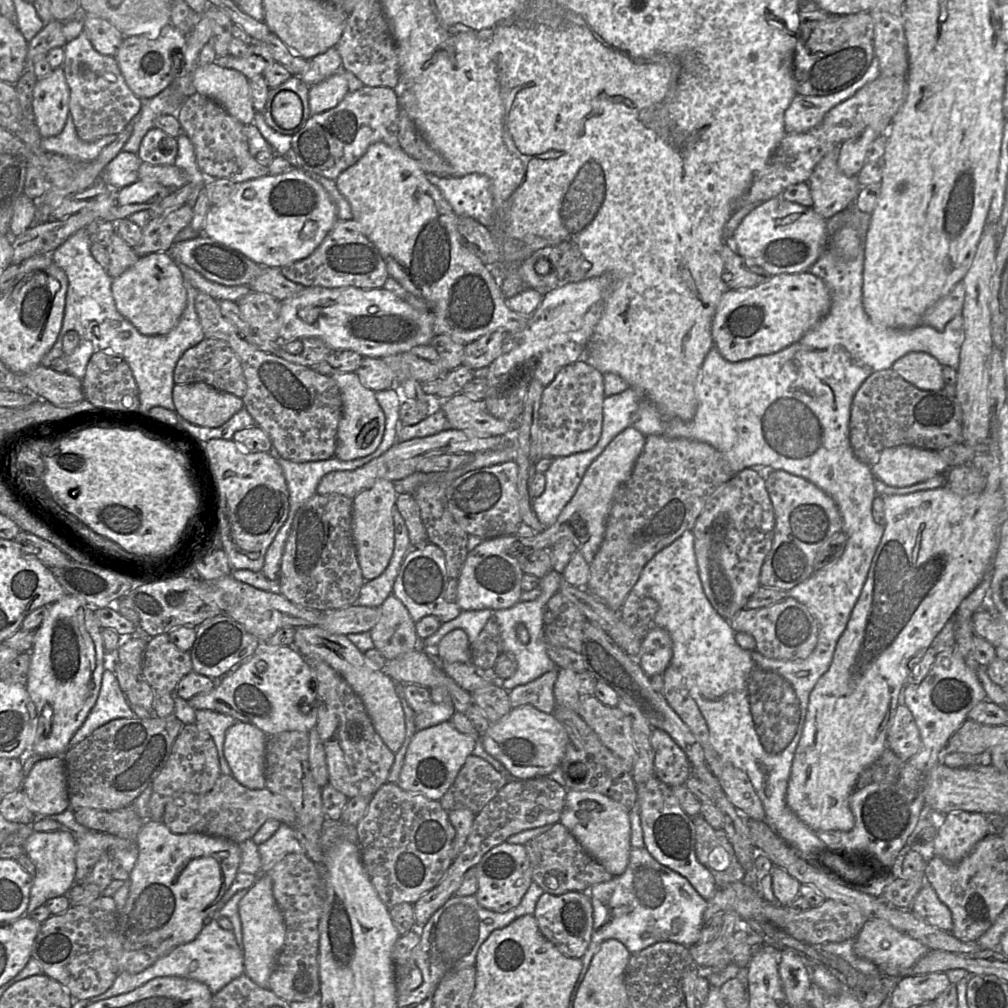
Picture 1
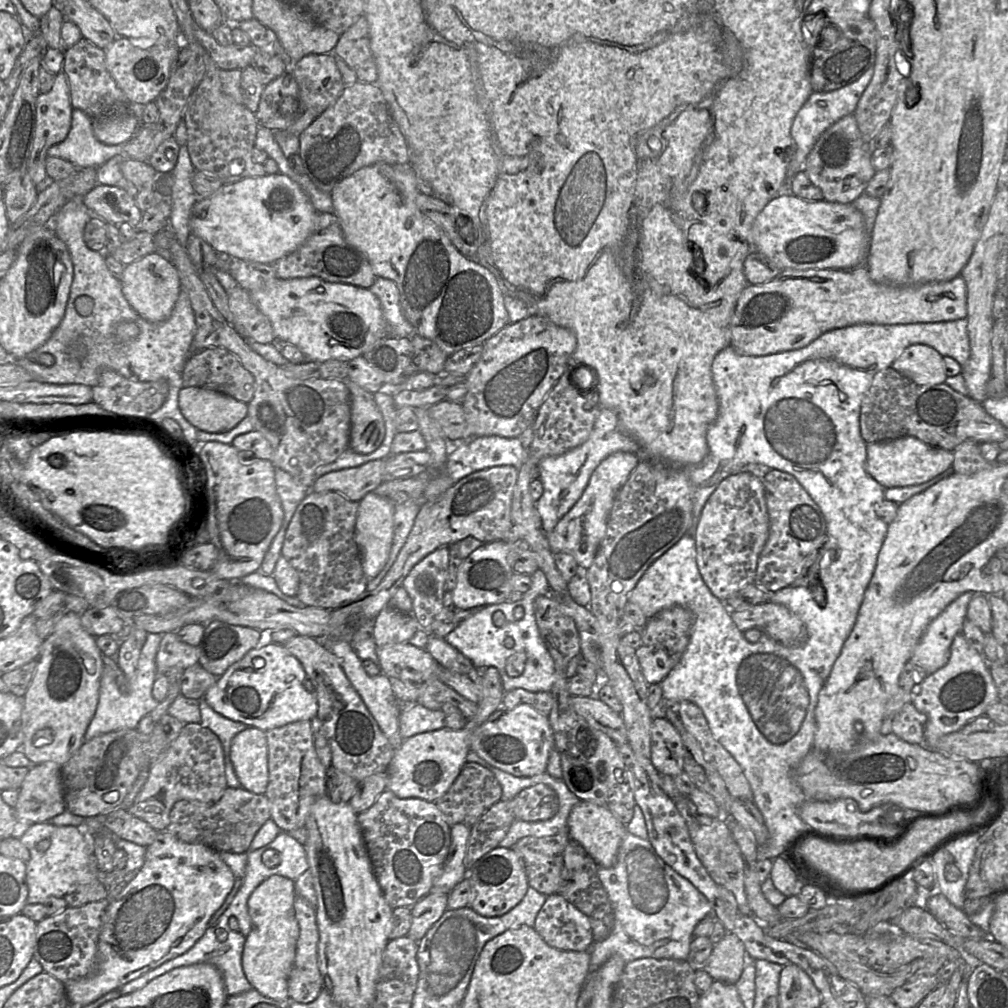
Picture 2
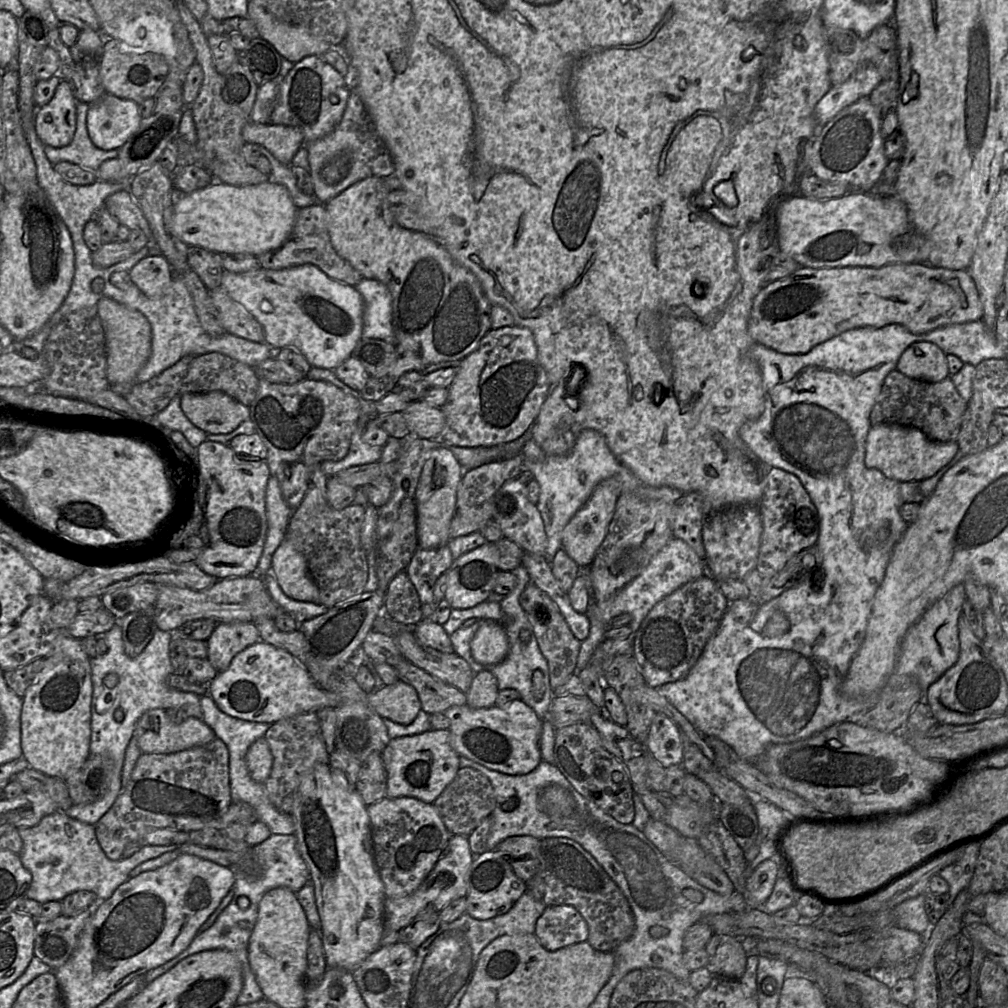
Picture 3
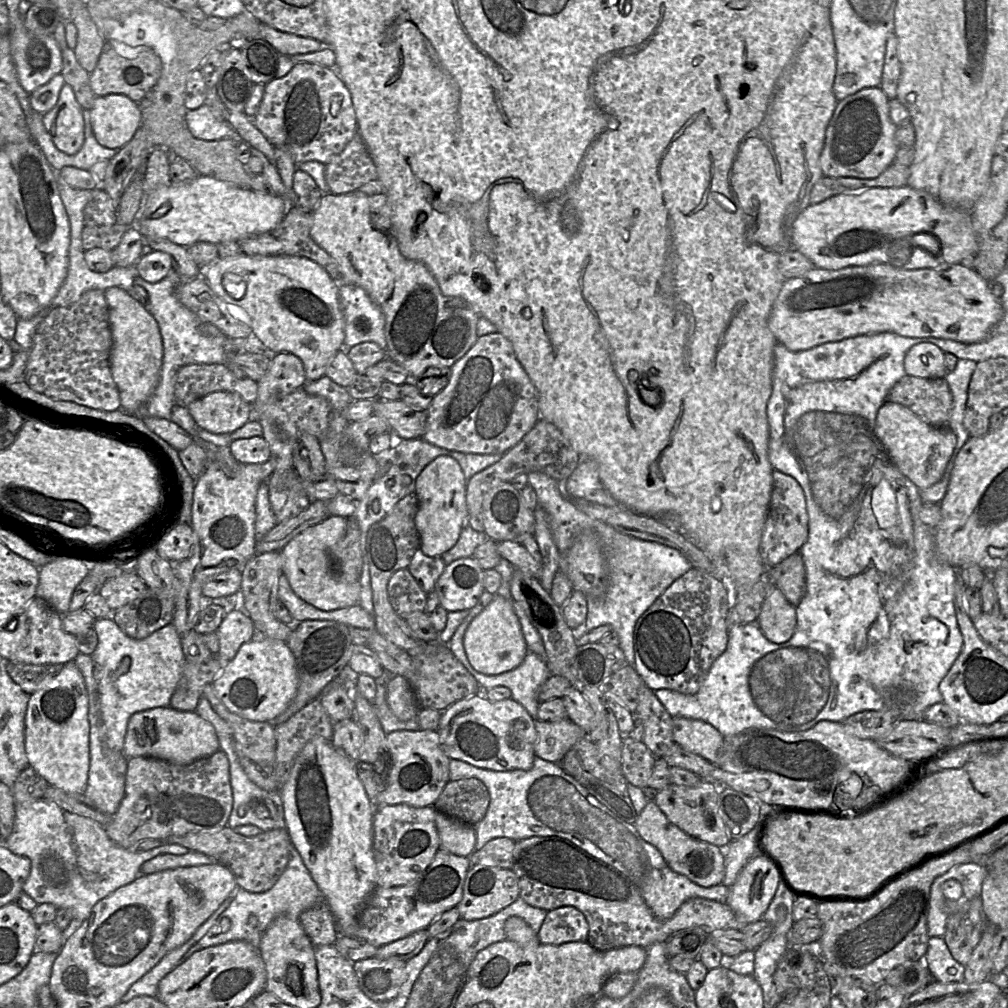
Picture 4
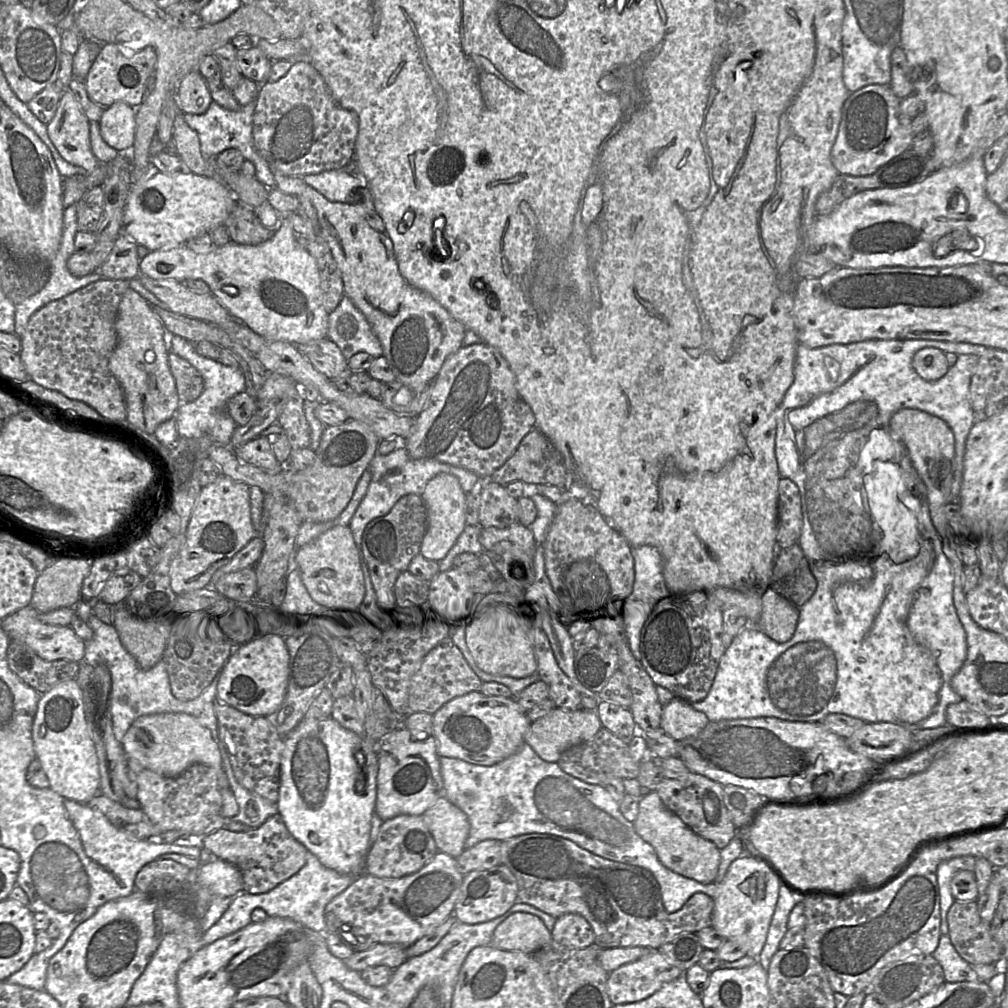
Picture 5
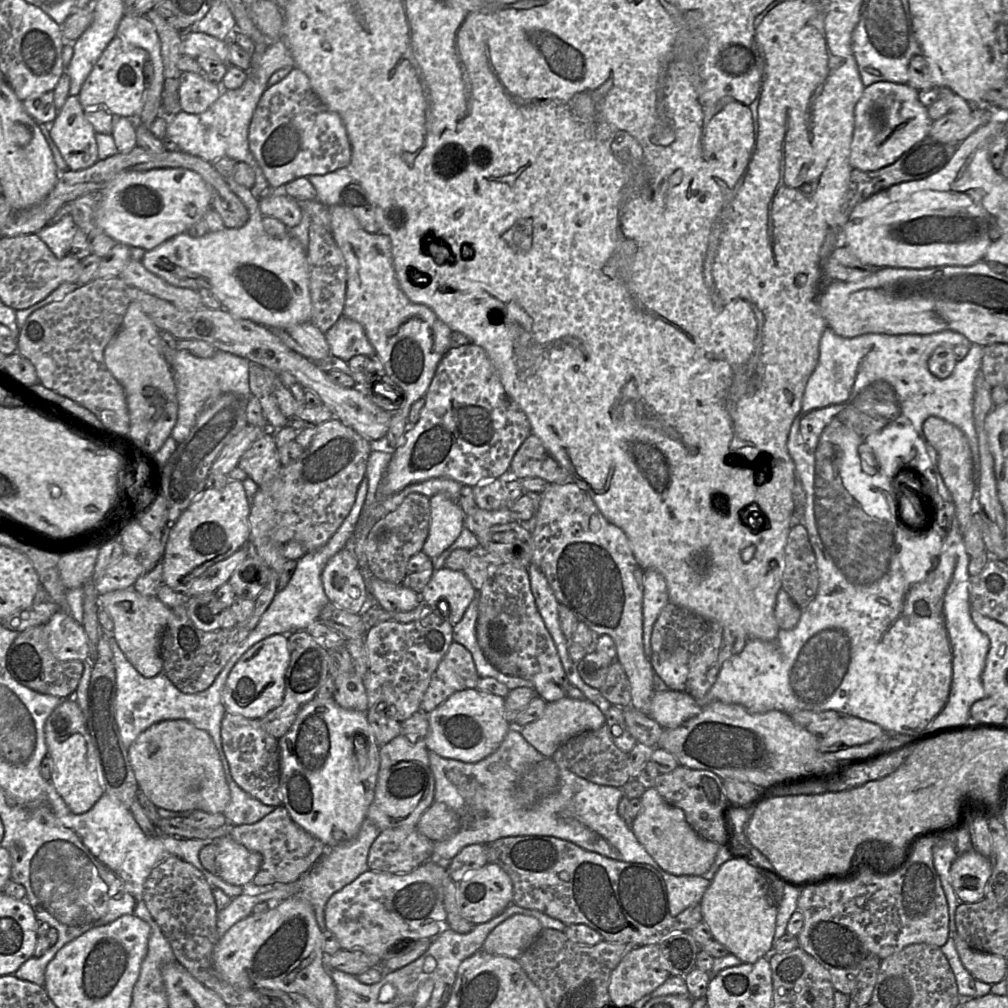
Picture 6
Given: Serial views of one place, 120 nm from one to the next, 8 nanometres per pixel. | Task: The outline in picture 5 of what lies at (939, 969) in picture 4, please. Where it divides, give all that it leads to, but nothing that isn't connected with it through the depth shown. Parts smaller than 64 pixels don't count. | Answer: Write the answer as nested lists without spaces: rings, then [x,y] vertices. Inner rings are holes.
[[[941,935],[937,949],[932,956],[939,962],[948,983],[976,982],[978,975],[956,951],[948,935]]]

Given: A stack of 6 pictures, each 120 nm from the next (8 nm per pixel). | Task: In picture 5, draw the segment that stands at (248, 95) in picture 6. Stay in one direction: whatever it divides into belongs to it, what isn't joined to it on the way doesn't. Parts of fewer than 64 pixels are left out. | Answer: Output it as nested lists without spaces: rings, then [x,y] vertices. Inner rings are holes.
[[[256,99],[250,103],[240,106],[238,110],[232,111],[221,107],[212,101],[204,114],[196,115],[184,113],[183,117],[187,125],[197,132],[200,143],[200,150],[204,158],[216,157],[222,151],[235,148],[238,149],[246,160],[251,161],[255,166],[255,177],[267,188],[275,187],[274,174],[271,172],[266,160],[255,148],[252,130],[253,114],[256,107]]]

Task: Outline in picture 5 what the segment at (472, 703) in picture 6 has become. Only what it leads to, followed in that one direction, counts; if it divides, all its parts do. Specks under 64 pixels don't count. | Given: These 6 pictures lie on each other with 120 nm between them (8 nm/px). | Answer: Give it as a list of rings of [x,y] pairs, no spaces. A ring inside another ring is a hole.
[[[475,691],[452,699],[433,715],[433,736],[440,757],[493,766],[519,750],[531,723],[513,697],[484,696]]]

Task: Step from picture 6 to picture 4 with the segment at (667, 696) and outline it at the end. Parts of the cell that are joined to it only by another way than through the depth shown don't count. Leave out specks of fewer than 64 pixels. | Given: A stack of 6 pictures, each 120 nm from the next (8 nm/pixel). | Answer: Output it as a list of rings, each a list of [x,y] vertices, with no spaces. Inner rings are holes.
[[[674,717],[673,739],[685,750],[703,757],[716,766],[720,764],[724,736],[709,723]]]

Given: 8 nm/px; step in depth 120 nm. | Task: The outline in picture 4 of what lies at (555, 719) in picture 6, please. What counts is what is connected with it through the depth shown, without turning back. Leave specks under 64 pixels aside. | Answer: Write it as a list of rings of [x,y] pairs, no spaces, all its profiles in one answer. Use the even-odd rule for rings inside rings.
[[[569,718],[554,722],[536,720],[535,727],[535,755],[552,763],[560,763],[578,741],[588,737],[586,731]]]

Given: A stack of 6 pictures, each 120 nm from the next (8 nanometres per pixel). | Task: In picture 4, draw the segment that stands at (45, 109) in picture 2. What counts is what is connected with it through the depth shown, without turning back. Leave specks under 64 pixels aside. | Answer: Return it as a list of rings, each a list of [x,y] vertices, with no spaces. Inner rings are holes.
[[[65,83],[61,88],[55,106],[42,115],[42,122],[58,150],[65,154],[73,155],[82,148],[84,143],[83,108],[77,102],[73,89],[68,84]]]

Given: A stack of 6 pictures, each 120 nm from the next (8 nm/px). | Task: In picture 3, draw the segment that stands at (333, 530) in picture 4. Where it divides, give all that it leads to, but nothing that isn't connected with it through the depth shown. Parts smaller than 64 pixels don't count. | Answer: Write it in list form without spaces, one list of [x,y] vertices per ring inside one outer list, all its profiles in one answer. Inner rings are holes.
[[[285,536],[272,558],[272,574],[291,599],[319,603],[319,588],[312,579],[300,544]]]

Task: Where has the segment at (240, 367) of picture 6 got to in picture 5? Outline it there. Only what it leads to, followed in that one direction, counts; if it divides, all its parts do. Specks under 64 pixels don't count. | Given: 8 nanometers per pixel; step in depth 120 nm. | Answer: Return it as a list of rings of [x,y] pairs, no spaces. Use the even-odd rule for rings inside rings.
[[[168,335],[169,352],[187,360],[204,379],[204,390],[193,402],[180,404],[176,411],[176,427],[179,438],[209,436],[213,443],[230,446],[237,424],[227,410],[228,401],[236,394],[245,391],[244,375],[239,367],[230,367],[200,355],[194,343],[179,335]]]

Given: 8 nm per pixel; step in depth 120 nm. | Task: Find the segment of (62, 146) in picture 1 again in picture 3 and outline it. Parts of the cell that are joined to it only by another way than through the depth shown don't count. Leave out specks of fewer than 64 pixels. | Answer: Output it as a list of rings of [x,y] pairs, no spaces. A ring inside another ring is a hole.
[[[77,102],[76,130],[69,145],[61,148],[44,146],[46,157],[53,165],[67,161],[77,164],[83,169],[96,172],[104,161],[118,157],[118,149],[105,151],[96,147],[90,140],[87,131],[88,108],[89,104]]]

